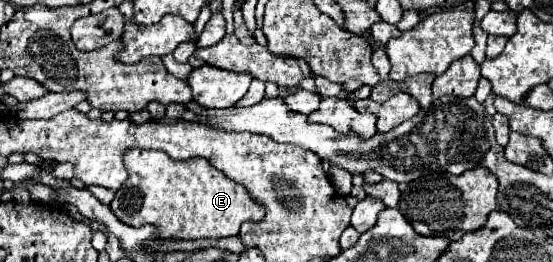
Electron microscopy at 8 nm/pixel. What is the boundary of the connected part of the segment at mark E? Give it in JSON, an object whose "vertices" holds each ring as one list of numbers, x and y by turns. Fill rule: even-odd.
{"vertices":[[133,148,125,154,125,166,129,170,129,178,119,192,115,192,115,198,111,202,113,214,127,226,155,226,157,238,161,240,195,240,195,238,227,238,237,236,239,228,245,220,263,220,265,210,255,200,251,200,249,192,225,178,211,162,205,158,193,158,193,160,171,160,167,154,159,150,139,150]]}

